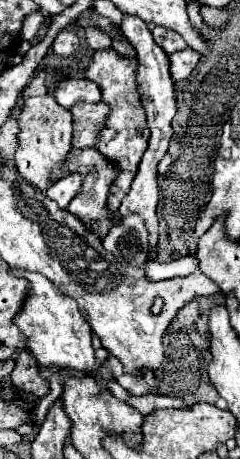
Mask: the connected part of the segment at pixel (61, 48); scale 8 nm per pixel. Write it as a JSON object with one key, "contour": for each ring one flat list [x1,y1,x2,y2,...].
{"contour":[[67,29,59,31,59,35,57,35,55,41,53,41,53,51,55,51,55,55,59,55,59,57,75,57,77,49,79,49,79,39,77,39,77,35,71,33,71,31,67,31]]}

